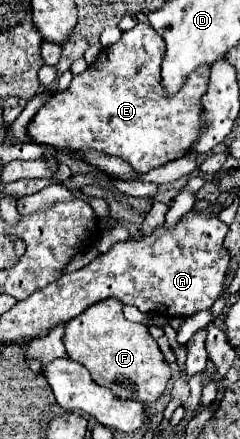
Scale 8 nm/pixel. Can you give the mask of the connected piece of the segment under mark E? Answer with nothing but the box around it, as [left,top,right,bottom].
[28,22,210,172]

